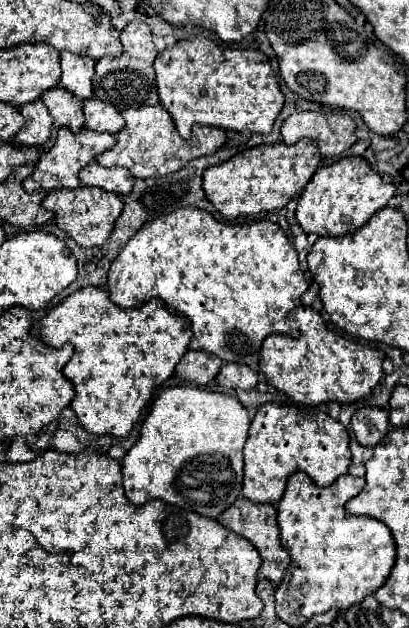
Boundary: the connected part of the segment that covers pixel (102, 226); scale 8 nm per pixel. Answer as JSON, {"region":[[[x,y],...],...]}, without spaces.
{"region":[[[79,186],[75,190],[59,188],[59,190],[49,192],[43,200],[43,208],[55,214],[55,224],[61,230],[65,230],[67,236],[71,236],[79,246],[91,248],[91,246],[101,246],[109,238],[115,226],[115,220],[123,210],[123,200],[117,194],[111,194],[101,188]]]}

